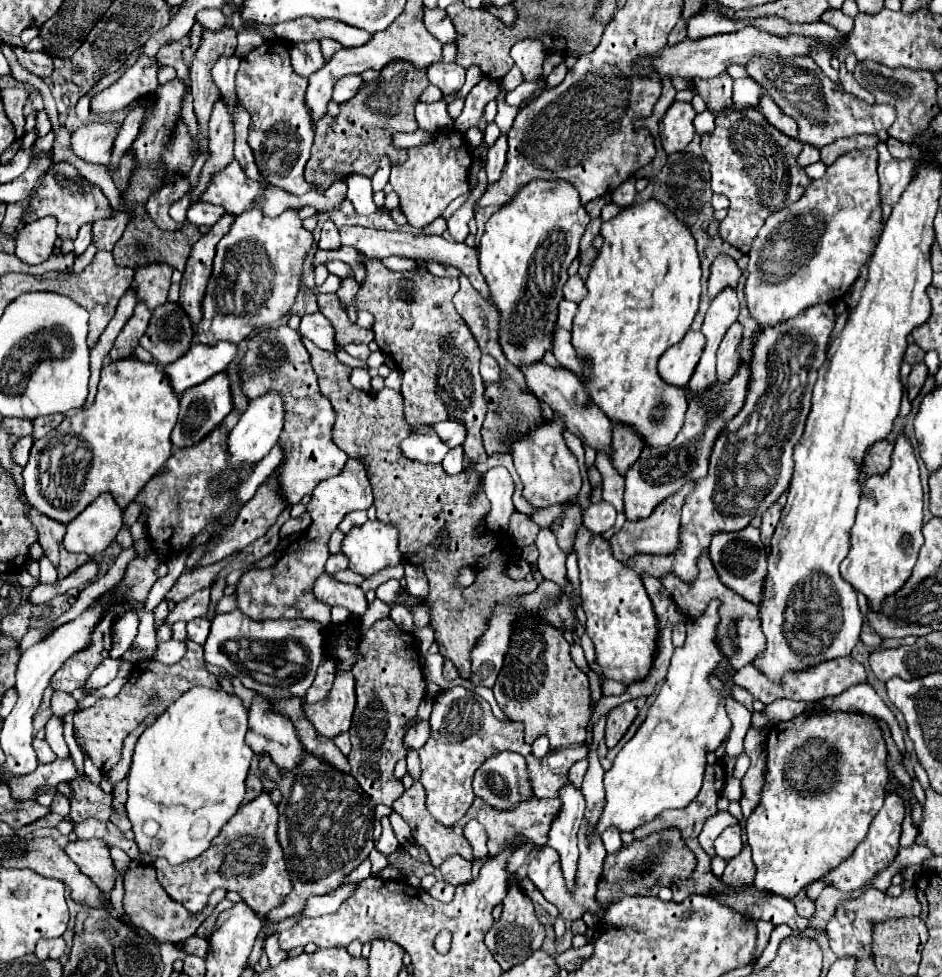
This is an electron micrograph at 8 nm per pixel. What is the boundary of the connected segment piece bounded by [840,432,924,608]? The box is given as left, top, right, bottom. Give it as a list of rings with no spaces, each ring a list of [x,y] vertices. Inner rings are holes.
[[[902,432],[894,442],[892,464],[888,472],[866,476],[856,522],[850,528],[850,550],[840,564],[842,576],[862,592],[872,608],[880,606],[884,596],[896,592],[912,574],[922,546],[922,482],[910,438]]]

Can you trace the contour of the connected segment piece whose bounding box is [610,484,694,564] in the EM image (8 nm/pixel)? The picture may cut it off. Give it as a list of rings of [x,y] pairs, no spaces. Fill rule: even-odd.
[[[686,484],[680,492],[676,492],[676,496],[672,496],[672,500],[664,500],[664,504],[660,504],[660,508],[656,508],[656,512],[652,512],[652,516],[640,520],[640,522],[626,522],[622,526],[622,530],[610,538],[610,548],[616,560],[620,562],[628,562],[630,558],[634,558],[636,554],[650,554],[650,556],[668,556],[678,552],[680,548],[680,516],[682,516],[682,504],[688,496],[688,492],[694,490],[694,484]]]

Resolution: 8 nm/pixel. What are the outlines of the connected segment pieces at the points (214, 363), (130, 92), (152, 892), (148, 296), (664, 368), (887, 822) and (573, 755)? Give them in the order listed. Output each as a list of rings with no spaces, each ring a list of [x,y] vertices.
[[[198,342],[192,344],[192,348],[180,360],[168,364],[164,372],[172,376],[174,392],[182,394],[184,390],[202,384],[214,374],[226,370],[228,364],[236,360],[236,356],[238,344],[234,342],[218,342],[216,346],[206,346]]]
[[[140,56],[132,68],[128,68],[114,84],[100,90],[90,100],[90,112],[94,116],[104,116],[126,108],[136,96],[144,96],[156,92],[158,88],[158,62]]]
[[[140,864],[132,870],[128,870],[124,874],[124,888],[126,888],[126,894],[124,894],[124,910],[128,914],[128,918],[148,930],[152,936],[156,936],[160,942],[184,942],[186,938],[190,938],[196,928],[202,924],[202,912],[188,912],[180,902],[172,900],[164,888],[160,886],[160,882],[156,880],[156,874],[154,874],[154,866],[150,864]]]
[[[164,263],[138,268],[132,286],[138,292],[138,300],[144,300],[148,308],[156,308],[168,300],[173,268]]]
[[[688,330],[686,336],[668,348],[658,360],[658,374],[670,386],[686,386],[704,350],[704,336],[700,332]]]
[[[890,792],[886,794],[884,806],[878,812],[876,820],[872,820],[872,828],[868,830],[868,836],[858,844],[858,848],[846,860],[842,860],[842,864],[828,870],[822,880],[842,892],[854,892],[868,886],[872,878],[876,878],[882,870],[886,870],[896,858],[898,848],[900,848],[898,840],[902,834],[902,822],[904,822],[904,800],[896,792]]]
[[[588,744],[578,748],[554,748],[544,758],[526,756],[530,786],[540,798],[556,798],[562,784],[568,780],[568,768],[588,755]]]

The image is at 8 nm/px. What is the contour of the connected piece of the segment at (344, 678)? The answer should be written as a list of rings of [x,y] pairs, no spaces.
[[[350,670],[338,672],[328,698],[322,702],[306,706],[303,703],[306,718],[314,724],[316,732],[334,738],[340,732],[346,732],[352,722],[352,712],[356,708],[356,680]]]

